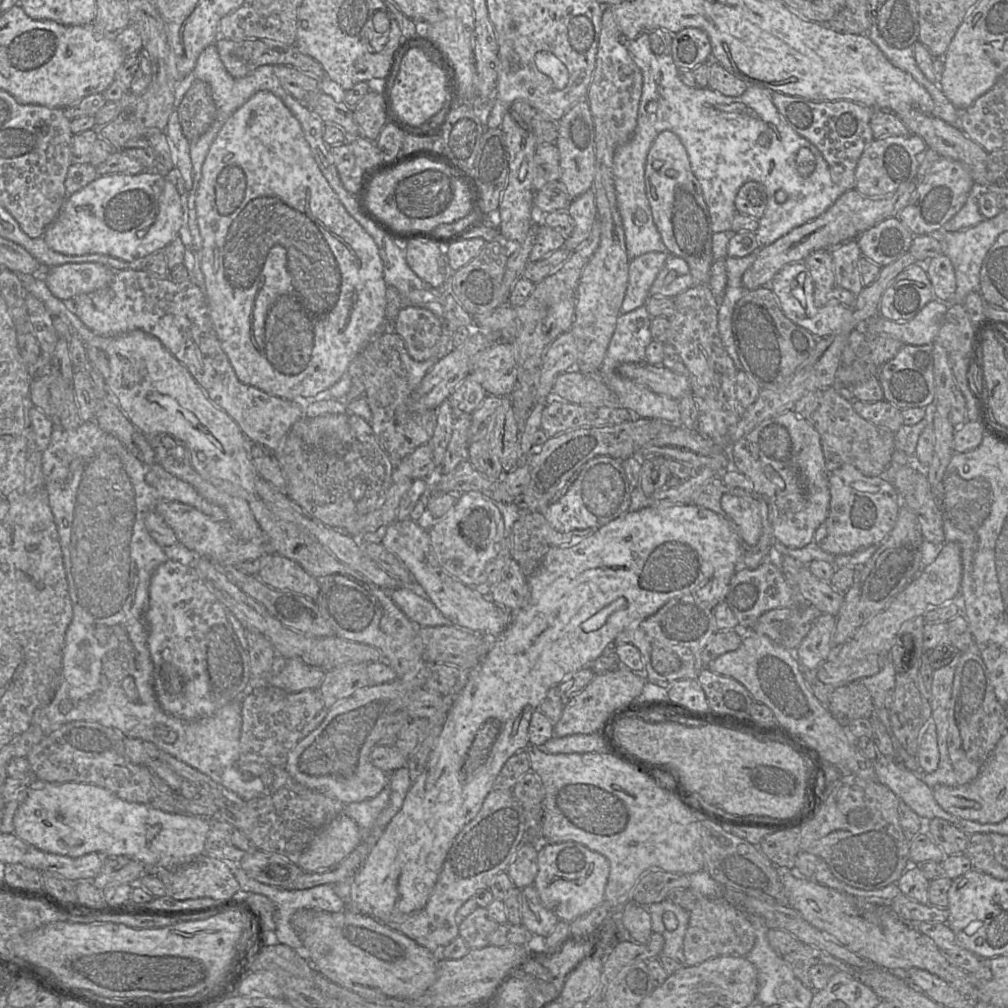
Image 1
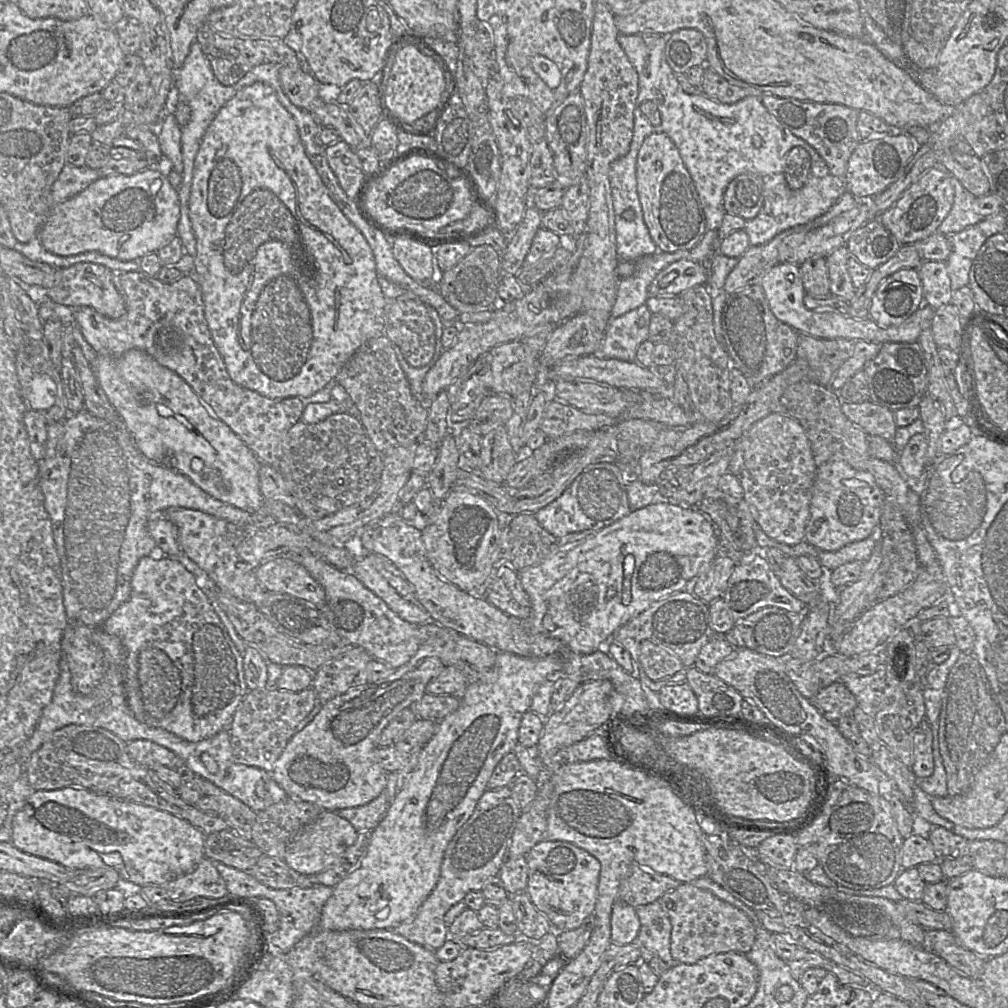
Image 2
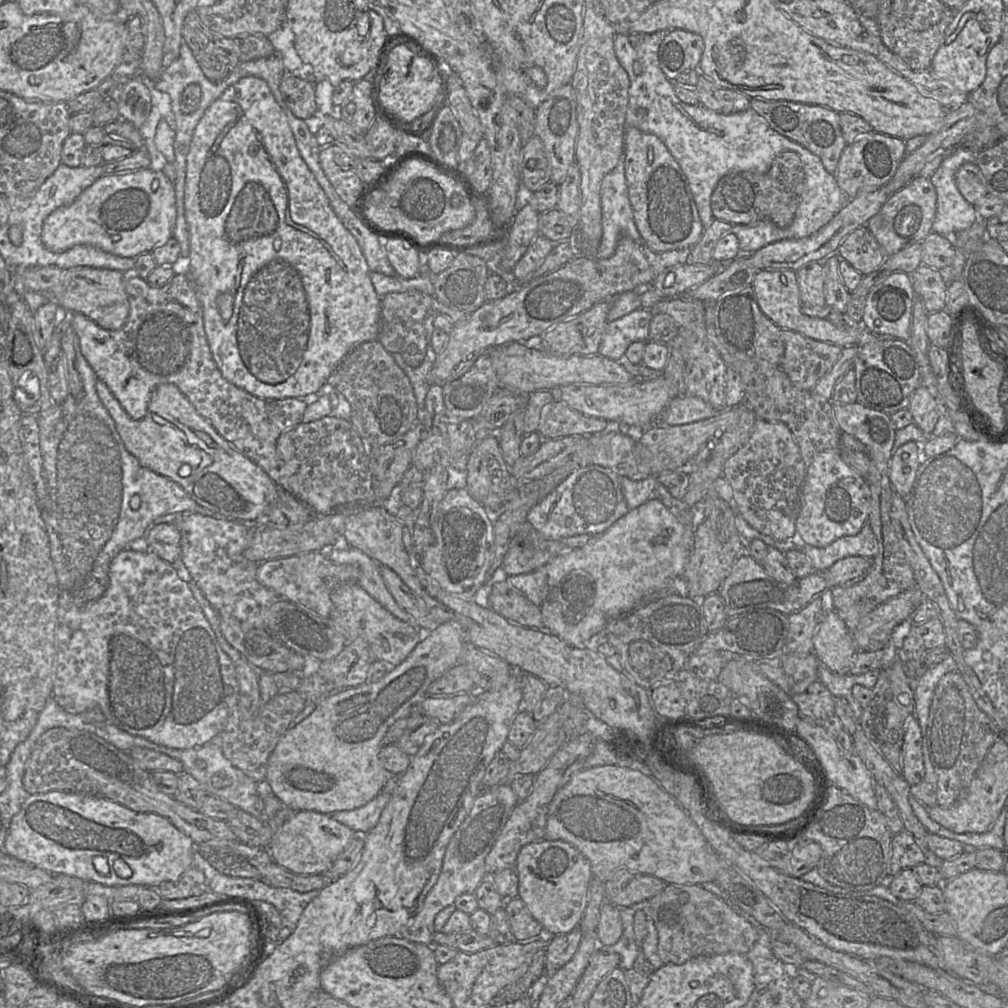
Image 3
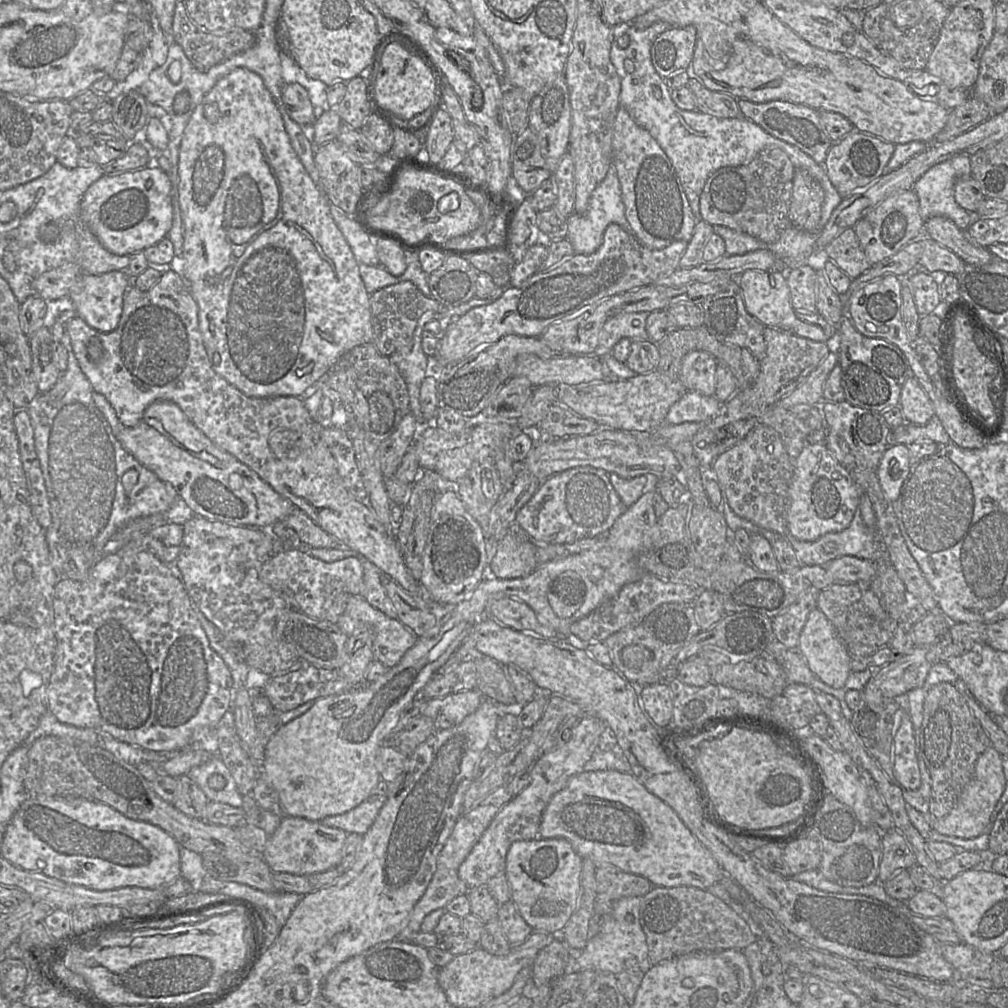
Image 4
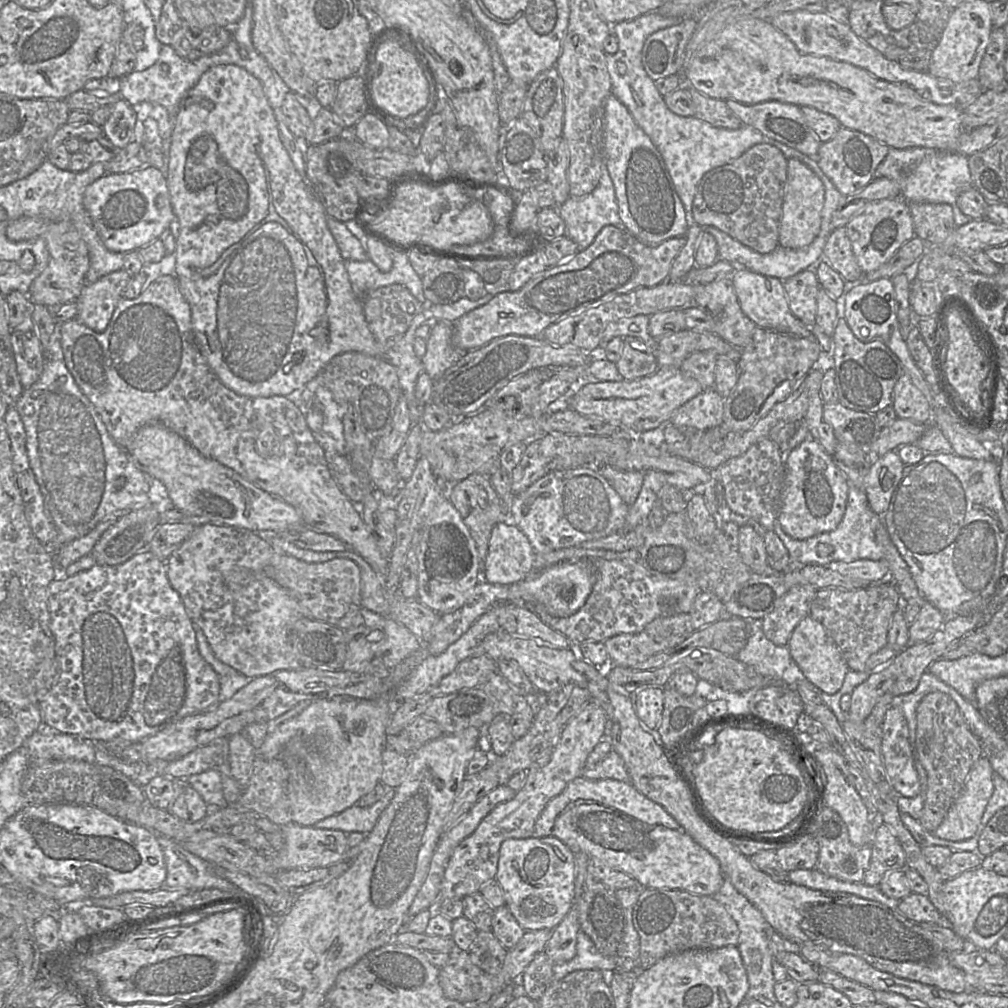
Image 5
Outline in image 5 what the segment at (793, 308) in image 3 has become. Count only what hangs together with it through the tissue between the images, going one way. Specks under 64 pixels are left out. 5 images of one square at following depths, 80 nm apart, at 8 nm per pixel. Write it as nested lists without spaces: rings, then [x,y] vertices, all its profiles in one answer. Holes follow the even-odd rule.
[[[737,268],[730,276],[730,279],[732,280],[742,311],[757,327],[797,337],[814,337],[812,327],[804,325],[790,311],[782,280],[764,276],[745,268]]]

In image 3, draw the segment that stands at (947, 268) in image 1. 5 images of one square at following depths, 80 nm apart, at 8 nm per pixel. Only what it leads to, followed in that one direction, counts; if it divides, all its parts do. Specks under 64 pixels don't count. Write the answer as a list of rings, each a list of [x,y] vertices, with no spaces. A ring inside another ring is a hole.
[[[921,264],[909,276],[916,296],[928,313],[945,309],[948,283],[939,270]]]

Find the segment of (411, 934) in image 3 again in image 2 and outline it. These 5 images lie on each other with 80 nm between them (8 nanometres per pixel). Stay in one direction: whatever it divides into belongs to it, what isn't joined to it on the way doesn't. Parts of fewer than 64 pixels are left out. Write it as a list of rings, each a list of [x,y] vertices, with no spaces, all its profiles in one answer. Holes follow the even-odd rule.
[[[510,786],[487,789],[466,823],[449,843],[441,866],[440,878],[416,915],[393,930],[409,941],[433,951],[449,940],[449,926],[444,921],[447,911],[463,901],[466,894],[479,891],[494,876],[497,876],[507,860],[512,836],[522,813],[514,799]]]

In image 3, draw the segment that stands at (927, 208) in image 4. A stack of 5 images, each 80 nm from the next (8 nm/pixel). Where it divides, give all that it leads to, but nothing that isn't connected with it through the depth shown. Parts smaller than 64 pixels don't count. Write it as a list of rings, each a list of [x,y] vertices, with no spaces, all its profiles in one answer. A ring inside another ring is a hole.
[[[956,149],[929,177],[937,195],[931,232],[952,235],[968,229],[977,220],[975,206],[964,199],[955,183],[955,173],[959,167],[974,163],[975,157],[975,152]]]

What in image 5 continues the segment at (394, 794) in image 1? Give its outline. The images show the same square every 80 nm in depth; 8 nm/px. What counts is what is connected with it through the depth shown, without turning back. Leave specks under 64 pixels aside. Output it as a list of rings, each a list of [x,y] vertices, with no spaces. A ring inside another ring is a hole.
[[[388,789],[385,795],[369,807],[354,805],[342,812],[318,821],[314,827],[319,829],[340,830],[349,834],[360,832],[369,834],[378,821],[381,813],[390,804],[394,797],[395,790]]]

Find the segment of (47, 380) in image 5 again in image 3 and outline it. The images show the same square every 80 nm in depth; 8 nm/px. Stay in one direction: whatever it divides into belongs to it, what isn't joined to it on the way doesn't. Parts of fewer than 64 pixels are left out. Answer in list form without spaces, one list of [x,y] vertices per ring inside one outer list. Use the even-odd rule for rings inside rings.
[[[75,351],[75,368],[82,383],[81,394],[68,395],[59,405],[41,410],[36,415],[36,418],[39,426],[40,449],[43,458],[43,473],[46,485],[46,495],[41,515],[49,537],[50,554],[58,579],[59,597],[61,597],[64,602],[71,602],[71,604],[76,606],[84,606],[98,600],[107,590],[109,586],[109,567],[116,555],[123,550],[127,550],[133,541],[146,537],[149,528],[156,523],[156,520],[161,516],[177,513],[199,513],[215,519],[225,518],[220,514],[213,513],[198,505],[179,484],[141,465],[139,460],[126,449],[124,444],[121,443],[121,438],[117,434],[114,421],[97,395],[97,376],[87,360],[81,354],[81,351]]]

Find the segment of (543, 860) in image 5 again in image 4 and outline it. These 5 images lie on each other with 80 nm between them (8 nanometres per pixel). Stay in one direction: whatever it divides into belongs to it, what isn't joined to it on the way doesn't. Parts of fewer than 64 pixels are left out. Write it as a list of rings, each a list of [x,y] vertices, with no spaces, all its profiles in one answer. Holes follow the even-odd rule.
[[[538,837],[511,844],[504,872],[510,886],[511,901],[534,931],[547,932],[559,938],[577,904],[582,860],[570,843],[562,838]]]

